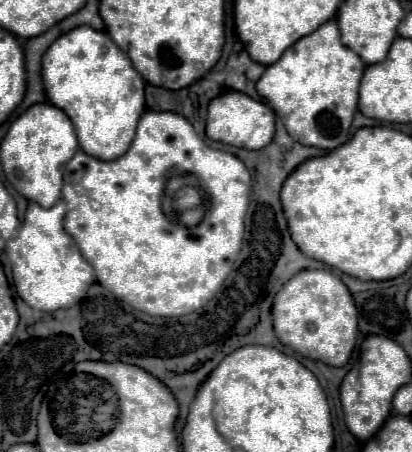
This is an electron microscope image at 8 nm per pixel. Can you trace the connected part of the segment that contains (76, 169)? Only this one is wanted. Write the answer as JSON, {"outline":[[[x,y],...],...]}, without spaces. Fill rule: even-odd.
{"outline":[[[147,110],[139,120],[131,148],[121,158],[105,162],[79,150],[67,162],[63,178],[63,200],[67,202],[65,232],[73,236],[83,258],[93,266],[97,282],[111,294],[117,294],[119,300],[151,316],[183,316],[203,308],[219,292],[241,248],[251,176],[237,156],[209,148],[183,116],[175,112]],[[169,170],[189,170],[201,184],[205,184],[205,192],[213,206],[195,228],[173,224],[161,210],[161,196]]]}

